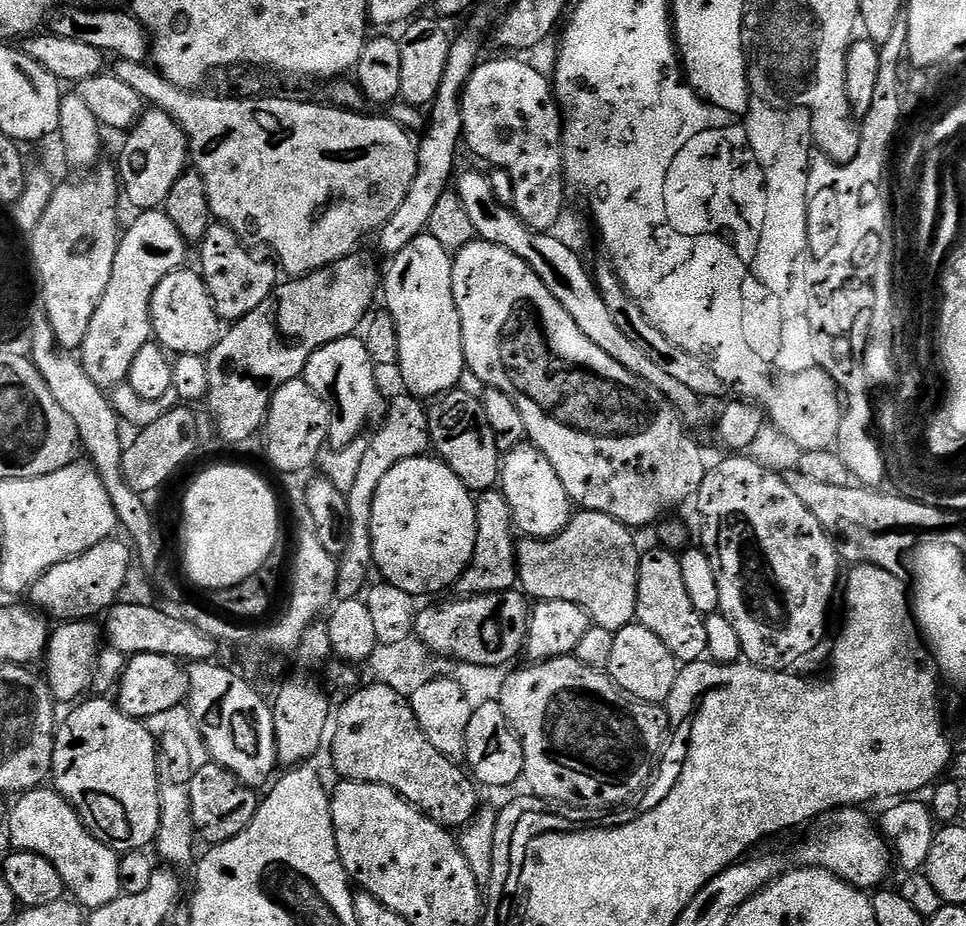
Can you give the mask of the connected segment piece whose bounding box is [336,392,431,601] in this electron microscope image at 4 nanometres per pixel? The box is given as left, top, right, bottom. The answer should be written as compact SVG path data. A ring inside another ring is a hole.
M402 392L402 395L389 401L384 416L386 420L376 436L371 437L364 460L360 464L358 478L351 492L347 493L351 536L348 539L347 550L340 557L340 563L337 565L336 594L339 601L357 599L363 593L362 588L369 572L370 574L372 572L374 566L372 552L373 498L378 486L398 463L423 455L431 447L427 409L425 405L421 404L423 403L417 397L406 392Z

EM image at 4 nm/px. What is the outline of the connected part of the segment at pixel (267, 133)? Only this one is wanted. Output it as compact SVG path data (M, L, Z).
M122 59L115 61L116 68L114 74L126 86L134 86L134 94L138 94L144 100L145 105L153 109L160 109L169 115L170 118L185 132L190 150L190 164L195 171L202 174L202 182L206 182L206 194L208 195L208 205L213 217L221 225L227 226L241 237L253 236L256 240L261 240L264 244L272 247L275 263L281 269L284 268L292 278L308 276L319 268L327 268L329 264L338 262L346 256L353 255L360 244L363 236L375 233L384 227L384 224L402 206L406 194L416 177L416 154L417 145L412 144L409 129L401 124L395 124L387 115L368 116L364 112L349 112L347 108L338 108L324 104L303 104L300 100L264 100L265 98L228 98L223 100L220 96L200 96L199 91L179 88L171 84L161 72L147 63L126 62Z

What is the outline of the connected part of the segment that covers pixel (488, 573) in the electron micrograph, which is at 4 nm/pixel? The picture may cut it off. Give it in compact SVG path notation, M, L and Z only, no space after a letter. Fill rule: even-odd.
M503 491L481 492L476 496L476 554L464 575L458 581L458 588L464 594L485 592L510 592L517 587L516 567L517 533L514 531L510 502L506 502Z

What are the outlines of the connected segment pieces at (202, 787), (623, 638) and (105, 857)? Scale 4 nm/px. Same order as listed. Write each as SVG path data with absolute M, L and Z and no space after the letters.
M211 762L200 769L190 783L190 810L194 818L196 835L205 845L225 844L230 838L242 834L260 809L257 793L244 784L230 770Z
M633 622L616 633L614 658L610 658L607 673L615 684L633 700L663 705L668 699L670 690L674 690L677 671L678 661L672 657L670 650L666 650L662 638L658 638L658 634L650 634L646 626Z
M41 786L33 792L23 793L17 800L20 801L13 806L12 817L8 820L13 849L42 854L54 862L54 870L62 874L65 889L74 897L75 903L85 909L106 908L121 899L120 856L113 848L94 838L65 796L51 787Z

